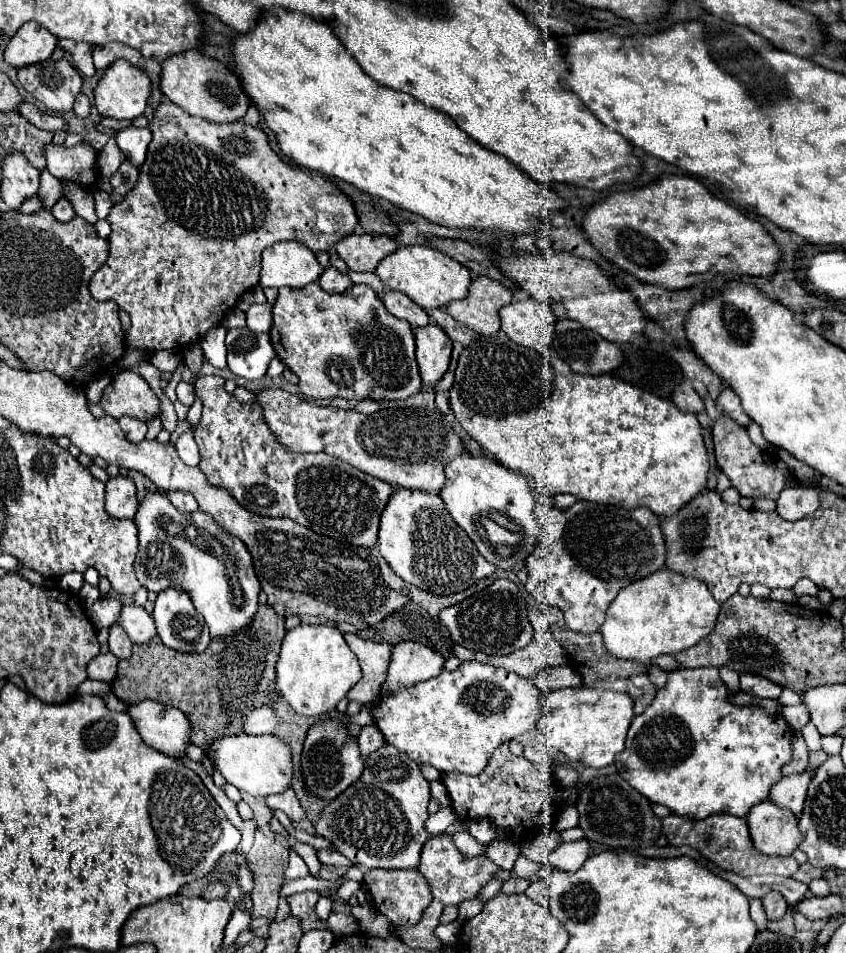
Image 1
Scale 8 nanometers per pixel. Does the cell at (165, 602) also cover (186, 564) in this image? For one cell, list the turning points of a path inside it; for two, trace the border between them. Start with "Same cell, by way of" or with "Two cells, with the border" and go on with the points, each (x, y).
Two cells, with the border (158, 594), (160, 591), (168, 589), (168, 587), (175, 587), (185, 591), (190, 596), (196, 611), (204, 618), (210, 630), (211, 638)

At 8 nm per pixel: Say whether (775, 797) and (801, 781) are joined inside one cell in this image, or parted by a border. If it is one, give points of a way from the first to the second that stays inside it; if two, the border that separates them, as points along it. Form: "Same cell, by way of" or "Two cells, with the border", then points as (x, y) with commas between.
Same cell, by way of (788, 785)

